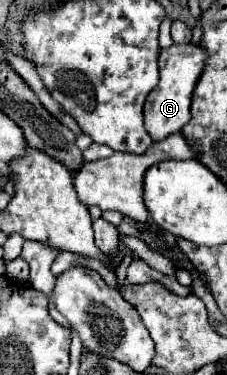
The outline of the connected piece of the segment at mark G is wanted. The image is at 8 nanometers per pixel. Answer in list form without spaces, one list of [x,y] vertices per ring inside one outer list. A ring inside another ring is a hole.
[[[172,45],[160,51],[160,59],[158,59],[160,83],[148,93],[144,103],[146,131],[154,141],[162,141],[172,133],[182,131],[182,127],[190,121],[192,91],[202,73],[204,61],[206,61],[206,53],[200,45]]]

